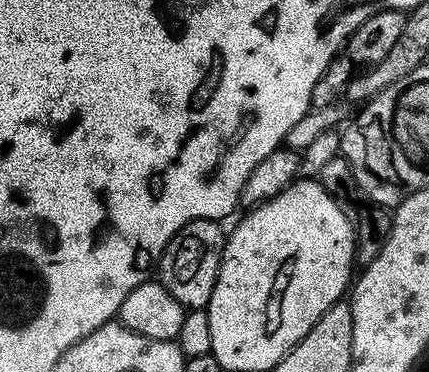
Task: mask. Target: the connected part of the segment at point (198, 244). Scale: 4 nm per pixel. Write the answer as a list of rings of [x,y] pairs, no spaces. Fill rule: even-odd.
[[[203,217],[188,222],[166,244],[166,249],[156,266],[156,273],[162,285],[187,311],[206,309],[210,304],[210,296],[218,282],[218,272],[228,236],[227,230],[222,230],[222,227],[219,222]]]

